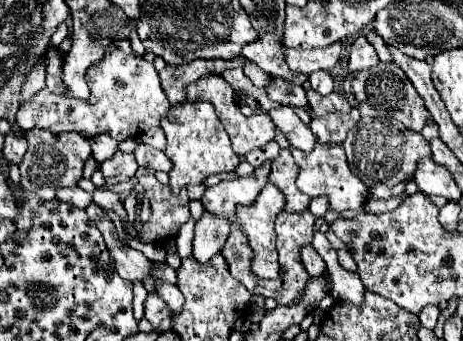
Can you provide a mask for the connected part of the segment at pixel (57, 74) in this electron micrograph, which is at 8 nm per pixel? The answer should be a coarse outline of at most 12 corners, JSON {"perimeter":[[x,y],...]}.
{"perimeter":[[129,41],[89,67],[87,103],[61,97],[63,53],[19,109],[21,129],[87,139],[139,137],[167,101],[153,63]]}

